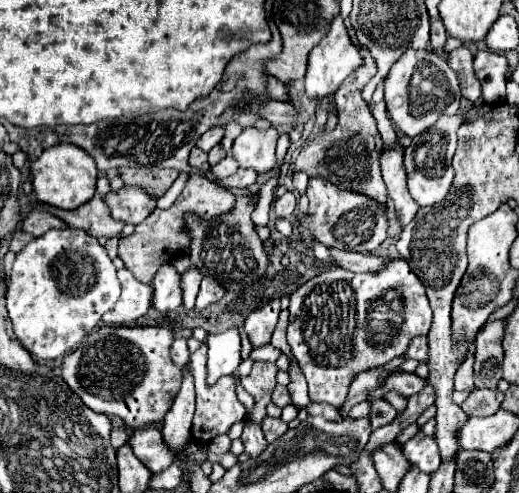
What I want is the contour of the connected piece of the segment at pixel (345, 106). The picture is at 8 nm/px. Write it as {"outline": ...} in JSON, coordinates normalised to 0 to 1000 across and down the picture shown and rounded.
{"outline":[[[678,53],[671,57],[671,69],[674,69],[682,93],[694,101],[697,134],[690,142],[682,142],[659,166],[651,187],[644,191],[644,207],[651,215],[651,252],[636,268],[617,268],[605,284],[597,284],[593,292],[582,296],[578,312],[570,320],[566,345],[586,345],[597,361],[605,361],[605,357],[636,361],[636,369],[644,369],[659,385],[697,389],[697,394],[744,414],[744,377],[736,369],[736,353],[732,353],[732,337],[728,337],[728,296],[736,292],[736,280],[728,272],[724,243],[713,231],[709,211],[701,207],[701,199],[694,191],[697,178],[713,166],[713,158],[724,150],[724,126],[709,101],[697,101]]]}

